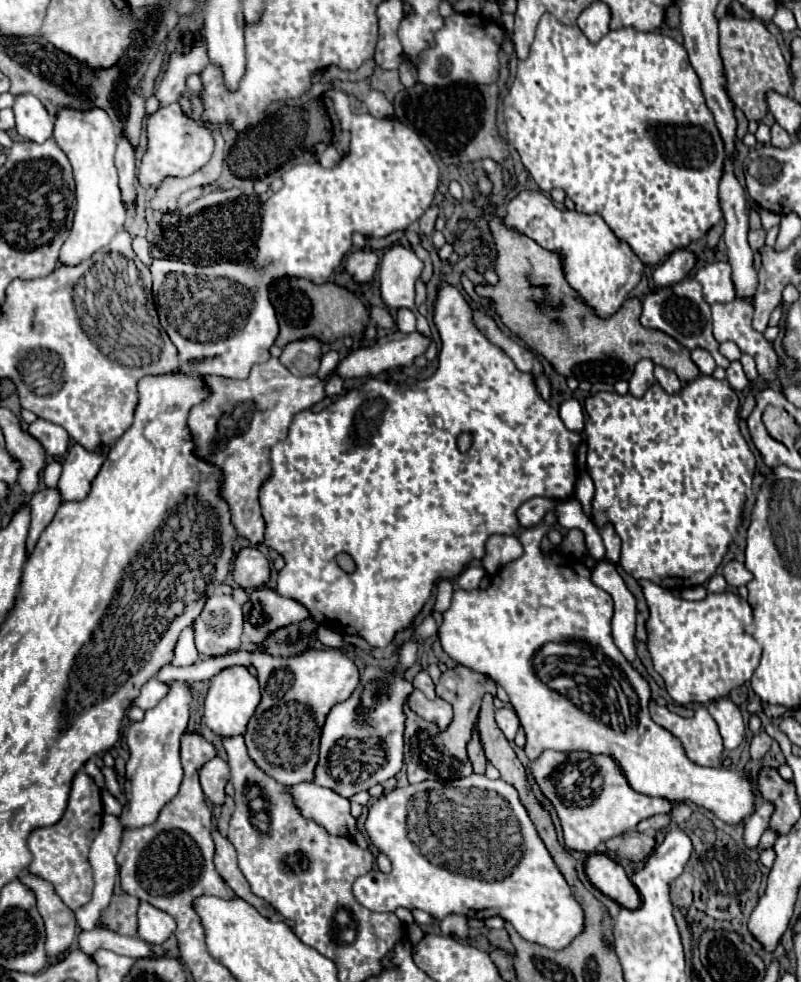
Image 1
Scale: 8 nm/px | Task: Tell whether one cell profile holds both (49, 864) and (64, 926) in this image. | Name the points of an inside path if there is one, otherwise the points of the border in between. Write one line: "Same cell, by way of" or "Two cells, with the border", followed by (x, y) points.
Two cells, with the border (27, 869), (31, 874), (36, 874), (51, 882), (59, 898), (63, 900), (63, 904), (75, 913)

